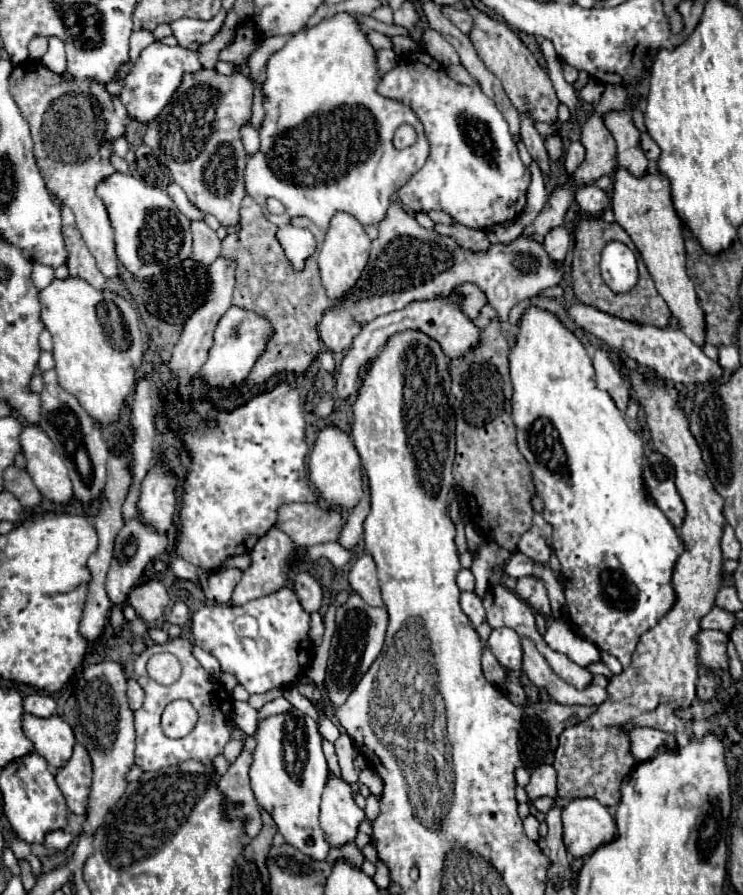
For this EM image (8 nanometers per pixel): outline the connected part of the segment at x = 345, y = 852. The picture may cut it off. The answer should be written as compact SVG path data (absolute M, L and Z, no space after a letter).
M349 844L349 848L333 848L327 856L327 862L333 864L333 860L337 860L337 856L345 856L345 860L355 864L357 868L363 866L363 862L365 862L365 856L357 844Z

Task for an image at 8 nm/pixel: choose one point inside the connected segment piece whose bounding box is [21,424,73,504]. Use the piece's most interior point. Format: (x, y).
(49, 473)

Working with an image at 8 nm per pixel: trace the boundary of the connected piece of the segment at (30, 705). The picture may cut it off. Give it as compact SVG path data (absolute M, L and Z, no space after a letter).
M43 694L27 696L23 706L25 706L27 714L33 714L37 718L49 718L55 714L55 700L49 696L43 696Z

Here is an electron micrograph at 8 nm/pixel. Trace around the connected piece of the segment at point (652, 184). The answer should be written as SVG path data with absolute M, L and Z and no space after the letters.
M623 168L615 172L615 186L613 186L613 212L615 220L625 228L631 236L633 244L637 246L659 296L667 302L671 314L679 322L679 330L683 330L693 344L705 344L705 314L697 302L697 294L693 282L685 270L685 246L681 234L681 220L671 202L671 186L669 180L655 174L645 174L643 178L635 178Z

